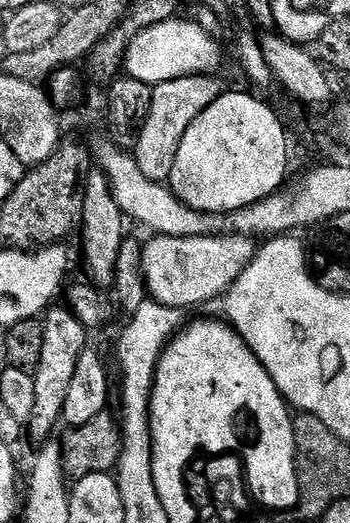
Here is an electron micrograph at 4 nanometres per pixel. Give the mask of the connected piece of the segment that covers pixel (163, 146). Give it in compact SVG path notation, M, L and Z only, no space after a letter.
M208 73L188 74L185 78L164 82L152 87L153 99L149 114L141 126L139 144L135 151L137 166L153 182L168 183L171 168L175 168L175 156L183 140L183 132L191 128L191 120L199 116L223 93L223 87Z

